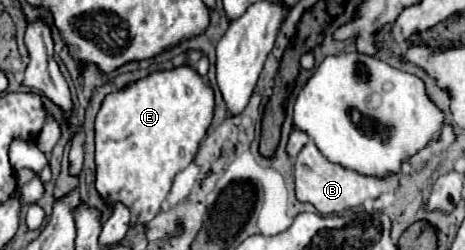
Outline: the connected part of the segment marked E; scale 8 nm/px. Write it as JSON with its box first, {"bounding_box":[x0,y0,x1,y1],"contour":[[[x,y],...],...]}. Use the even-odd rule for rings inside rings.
{"bounding_box":[95,66,213,226],"contour":[[[189,66],[175,68],[171,72],[155,72],[127,86],[125,90],[109,94],[95,120],[95,146],[97,146],[95,188],[99,196],[107,200],[109,210],[113,210],[117,202],[121,202],[131,210],[133,216],[131,226],[135,226],[137,222],[149,224],[161,210],[161,204],[171,190],[177,172],[185,170],[193,162],[199,144],[205,138],[205,132],[211,124],[211,118],[213,118],[213,90]]]}

